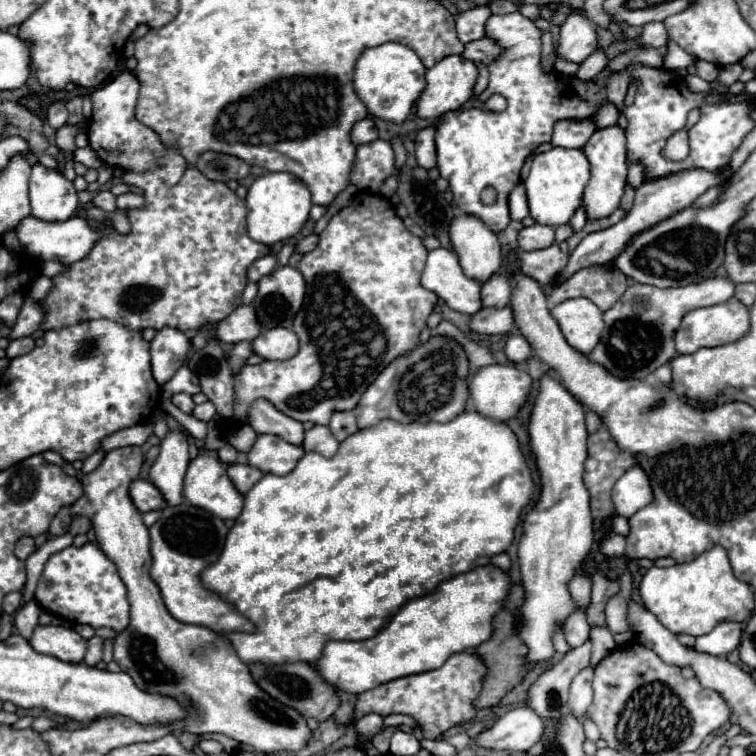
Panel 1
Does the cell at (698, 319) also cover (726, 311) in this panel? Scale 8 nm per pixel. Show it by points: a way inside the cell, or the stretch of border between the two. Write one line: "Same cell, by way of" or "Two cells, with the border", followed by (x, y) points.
Same cell, by way of (701, 324)

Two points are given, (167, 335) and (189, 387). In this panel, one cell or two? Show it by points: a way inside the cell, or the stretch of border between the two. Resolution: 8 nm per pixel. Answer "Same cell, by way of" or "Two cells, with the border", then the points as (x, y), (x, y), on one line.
Two cells, with the border (161, 387), (163, 387), (167, 382), (169, 382), (173, 378), (175, 373), (179, 370), (179, 368), (186, 365)

